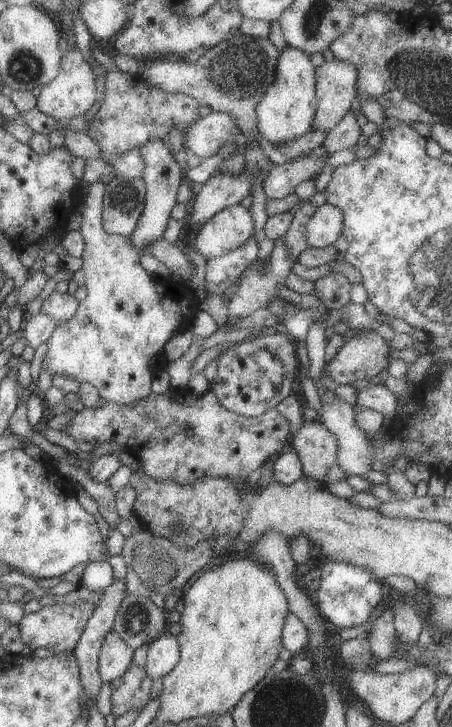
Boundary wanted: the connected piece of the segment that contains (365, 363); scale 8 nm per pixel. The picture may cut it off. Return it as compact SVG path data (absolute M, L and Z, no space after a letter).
M373 330L349 339L334 358L327 362L327 375L336 384L354 384L356 380L372 380L389 366L388 342Z

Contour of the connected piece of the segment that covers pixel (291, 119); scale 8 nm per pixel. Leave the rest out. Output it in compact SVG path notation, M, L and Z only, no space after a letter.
M284 47L277 60L272 84L268 85L264 96L255 106L259 134L264 135L272 144L280 144L312 131L317 109L315 84L315 68L309 54L296 47Z

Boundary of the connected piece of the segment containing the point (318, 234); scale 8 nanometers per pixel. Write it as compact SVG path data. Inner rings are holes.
M328 202L321 204L307 224L306 244L315 249L326 248L343 234L343 212Z

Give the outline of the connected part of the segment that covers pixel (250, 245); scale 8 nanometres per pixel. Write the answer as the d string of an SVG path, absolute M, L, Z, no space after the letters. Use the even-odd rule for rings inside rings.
M252 235L244 244L232 252L217 256L216 260L208 260L205 280L206 292L222 294L228 287L235 285L240 275L258 256L258 243Z

